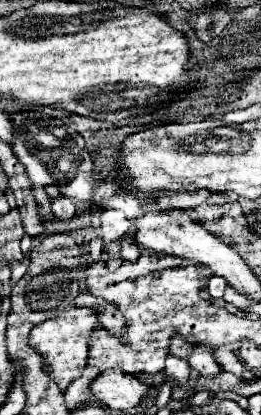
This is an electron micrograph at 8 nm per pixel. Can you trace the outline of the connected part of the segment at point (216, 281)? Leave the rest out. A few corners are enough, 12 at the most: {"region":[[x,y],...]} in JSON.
{"region":[[212,277],[208,283],[208,293],[214,299],[220,299],[226,289],[222,277]]}

